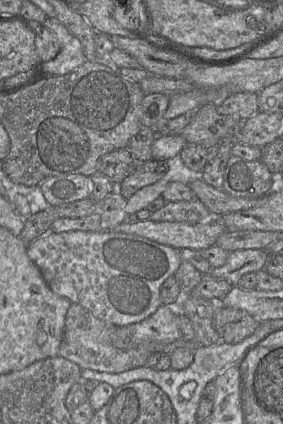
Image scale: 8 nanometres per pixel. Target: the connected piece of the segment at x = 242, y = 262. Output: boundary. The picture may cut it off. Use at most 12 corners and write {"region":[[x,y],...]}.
{"region":[[267,251],[229,252],[209,275],[237,286],[241,277],[265,268]]}

